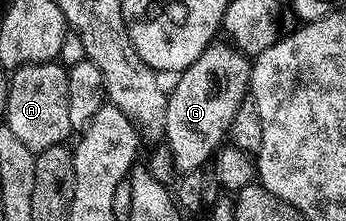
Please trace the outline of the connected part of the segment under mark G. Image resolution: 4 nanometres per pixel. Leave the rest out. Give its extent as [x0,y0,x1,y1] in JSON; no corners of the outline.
[164,42,251,173]

